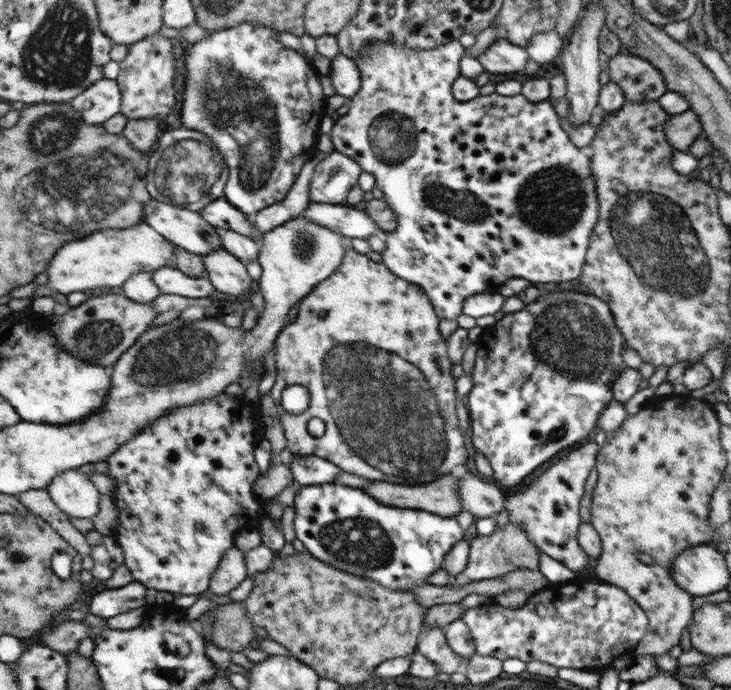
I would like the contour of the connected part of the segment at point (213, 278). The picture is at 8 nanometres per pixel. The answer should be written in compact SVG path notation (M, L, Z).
M224 248L213 250L202 256L207 268L208 278L216 290L232 296L242 296L246 292L251 294L257 282L253 280L246 262L240 261L235 255Z

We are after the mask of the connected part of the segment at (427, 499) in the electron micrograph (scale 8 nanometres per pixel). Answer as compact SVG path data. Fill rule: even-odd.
M446 474L444 478L426 485L396 486L388 482L371 482L363 486L364 494L372 495L384 506L430 511L432 514L456 517L463 512L458 496L458 478Z

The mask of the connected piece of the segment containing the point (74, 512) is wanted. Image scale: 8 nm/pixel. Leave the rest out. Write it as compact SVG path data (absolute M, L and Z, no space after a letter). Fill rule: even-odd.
M70 470L52 482L48 490L70 517L92 520L100 514L103 495L87 474Z

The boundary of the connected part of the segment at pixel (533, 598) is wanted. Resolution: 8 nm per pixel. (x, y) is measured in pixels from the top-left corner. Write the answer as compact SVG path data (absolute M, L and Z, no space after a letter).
M576 579L550 584L542 591L528 595L521 609L504 608L492 601L465 611L461 619L471 632L475 653L498 660L519 658L522 662L540 660L557 667L610 666L626 650L634 648L647 634L650 619L647 612L625 591L599 580Z

